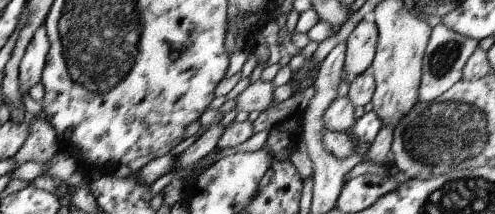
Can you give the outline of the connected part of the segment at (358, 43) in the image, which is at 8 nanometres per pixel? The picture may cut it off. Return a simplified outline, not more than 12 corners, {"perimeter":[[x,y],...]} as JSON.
{"perimeter":[[360,20],[344,42],[344,72],[360,76],[376,54],[378,30]]}

